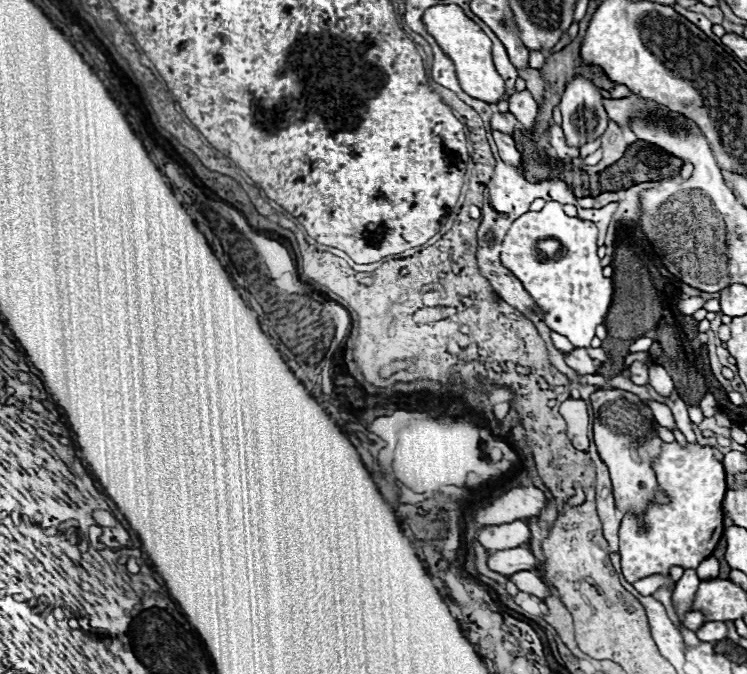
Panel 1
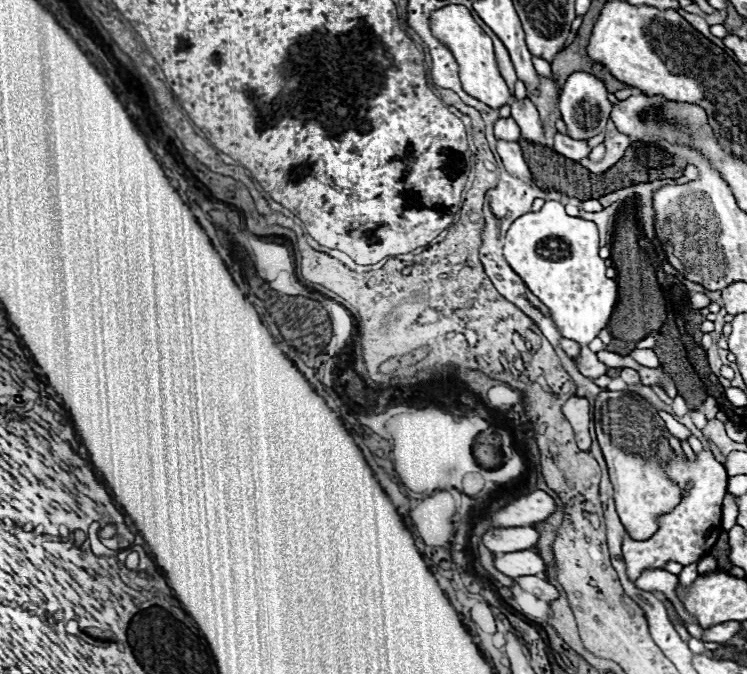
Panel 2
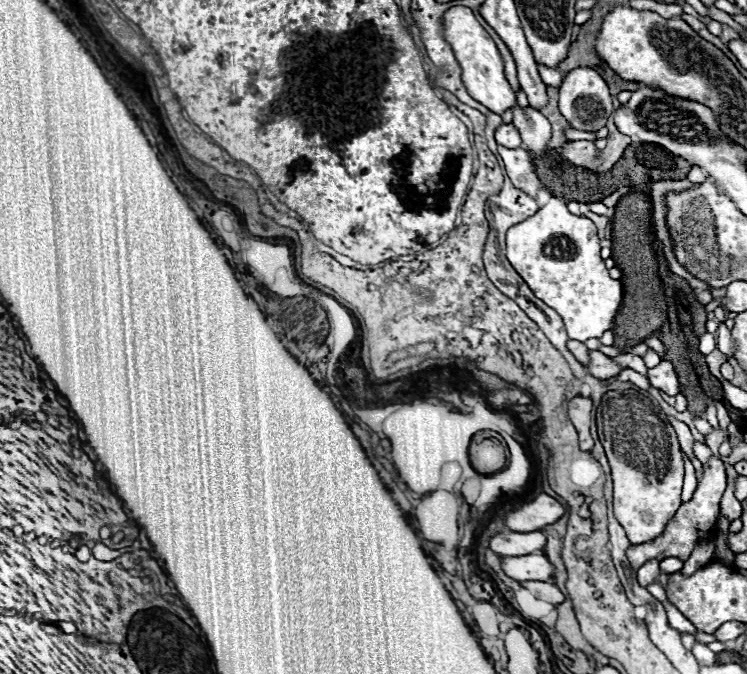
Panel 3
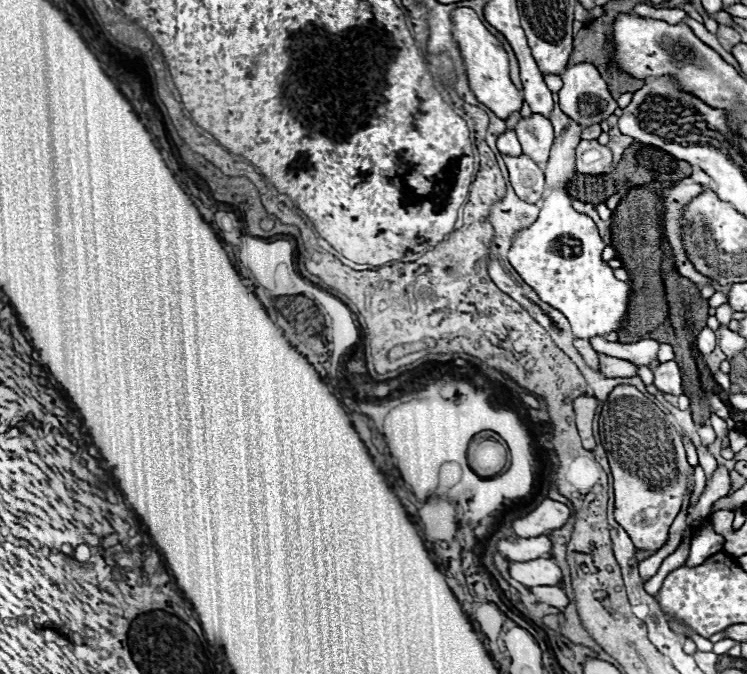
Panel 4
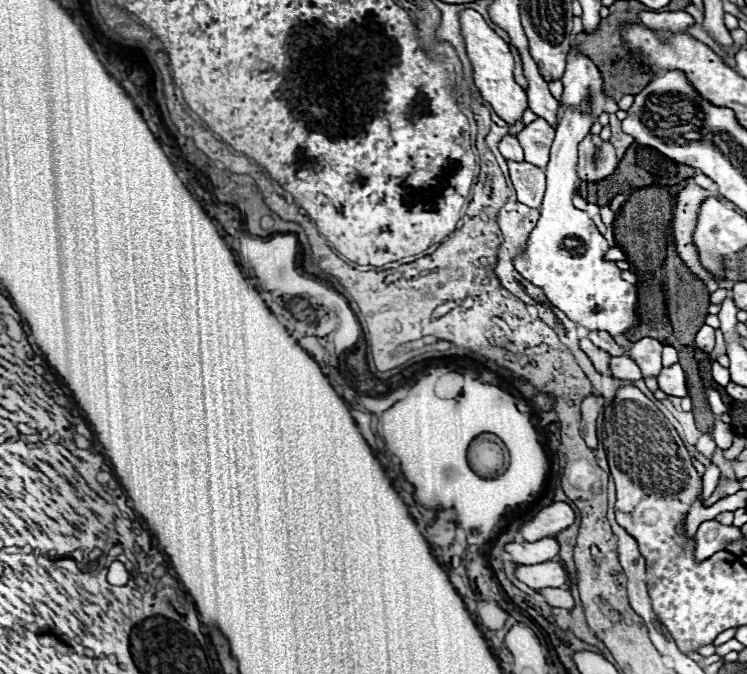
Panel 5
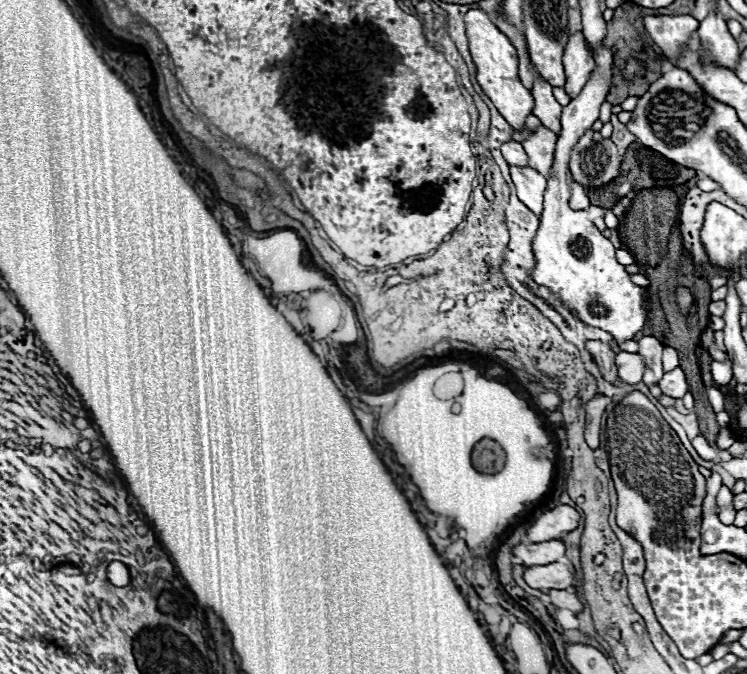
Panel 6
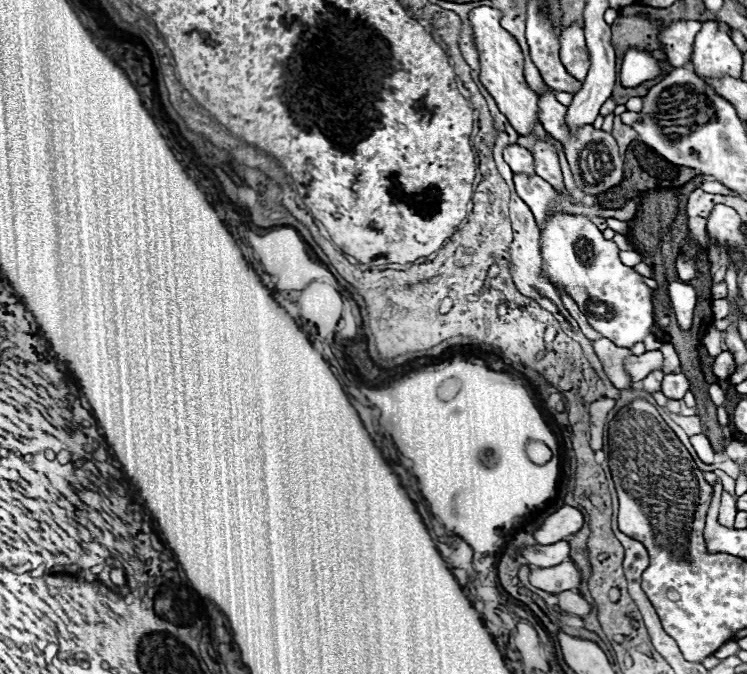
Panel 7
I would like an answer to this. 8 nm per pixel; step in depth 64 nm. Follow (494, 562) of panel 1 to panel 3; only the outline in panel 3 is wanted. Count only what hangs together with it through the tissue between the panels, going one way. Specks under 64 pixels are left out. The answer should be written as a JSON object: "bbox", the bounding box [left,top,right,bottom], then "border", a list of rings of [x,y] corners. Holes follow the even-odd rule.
{"bbox":[502,554,554,582],"border":[[[526,554],[526,556],[504,556],[502,558],[502,570],[518,580],[538,580],[538,582],[552,582],[554,568],[546,560],[544,554]]]}

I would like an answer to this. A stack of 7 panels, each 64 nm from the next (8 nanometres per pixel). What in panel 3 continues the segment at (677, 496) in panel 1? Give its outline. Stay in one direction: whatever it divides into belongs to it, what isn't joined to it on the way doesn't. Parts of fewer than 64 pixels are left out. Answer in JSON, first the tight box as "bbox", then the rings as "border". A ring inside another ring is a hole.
{"bbox":[626,456,726,570],"border":[[[710,456],[710,460],[706,464],[702,464],[702,474],[698,476],[698,486],[692,494],[692,498],[688,502],[684,502],[678,512],[670,518],[670,522],[666,524],[664,532],[654,538],[652,542],[644,542],[644,544],[632,544],[626,550],[626,556],[630,560],[632,570],[638,570],[642,564],[650,562],[650,560],[658,560],[662,562],[664,558],[680,558],[682,562],[686,562],[694,550],[694,546],[702,540],[714,538],[716,536],[716,522],[720,516],[720,498],[726,490],[726,468],[724,462],[716,456]]]}

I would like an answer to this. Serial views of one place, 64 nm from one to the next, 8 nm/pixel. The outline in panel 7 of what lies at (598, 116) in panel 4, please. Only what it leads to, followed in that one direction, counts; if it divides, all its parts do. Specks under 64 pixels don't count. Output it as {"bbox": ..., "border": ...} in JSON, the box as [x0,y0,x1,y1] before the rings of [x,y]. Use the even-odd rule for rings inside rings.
{"bbox":[560,24,590,82],"border":[[[572,24],[562,32],[560,58],[570,76],[574,76],[578,82],[586,80],[586,74],[590,70],[590,54],[586,48],[586,42],[584,42],[582,26]]]}

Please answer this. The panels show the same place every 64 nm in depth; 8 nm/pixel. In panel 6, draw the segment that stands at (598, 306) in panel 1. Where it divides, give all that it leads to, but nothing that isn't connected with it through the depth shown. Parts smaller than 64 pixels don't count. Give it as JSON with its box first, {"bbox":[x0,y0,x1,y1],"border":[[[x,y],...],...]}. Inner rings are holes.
{"bbox":[530,46,646,342],"border":[[[604,46],[596,48],[596,72],[592,80],[584,86],[584,92],[568,106],[562,108],[560,116],[560,136],[554,146],[554,164],[548,176],[548,186],[544,194],[544,212],[540,216],[540,226],[532,240],[532,252],[536,266],[530,272],[532,280],[540,286],[546,286],[554,296],[560,298],[562,306],[570,312],[574,310],[576,318],[582,320],[586,326],[606,330],[614,336],[616,342],[632,340],[636,332],[640,332],[646,324],[646,308],[644,296],[646,290],[630,282],[630,274],[624,270],[622,264],[616,262],[614,252],[616,248],[602,232],[592,224],[588,212],[572,210],[570,208],[570,154],[580,140],[580,136],[592,128],[598,120],[600,104],[606,100],[610,74],[612,74],[612,52]]]}

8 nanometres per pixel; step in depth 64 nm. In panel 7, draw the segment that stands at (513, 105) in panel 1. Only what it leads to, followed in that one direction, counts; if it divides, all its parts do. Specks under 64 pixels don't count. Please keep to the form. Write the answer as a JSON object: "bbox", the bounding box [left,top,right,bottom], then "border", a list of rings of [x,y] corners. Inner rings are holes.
{"bbox":[530,140,564,188],"border":[[[536,140],[536,144],[530,148],[532,156],[534,156],[534,170],[538,176],[542,176],[544,180],[548,180],[552,186],[556,188],[564,188],[562,182],[562,172],[560,172],[560,164],[558,164],[558,156],[556,156],[556,148],[550,140]]]}

